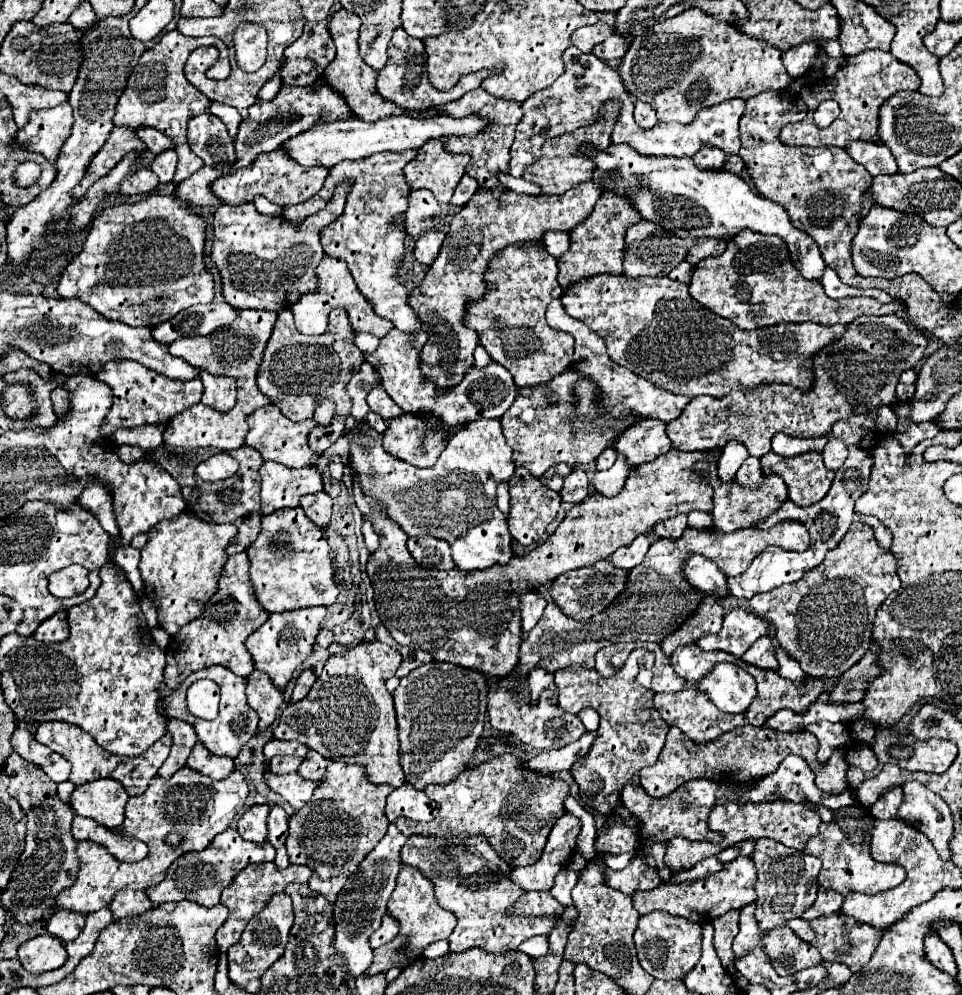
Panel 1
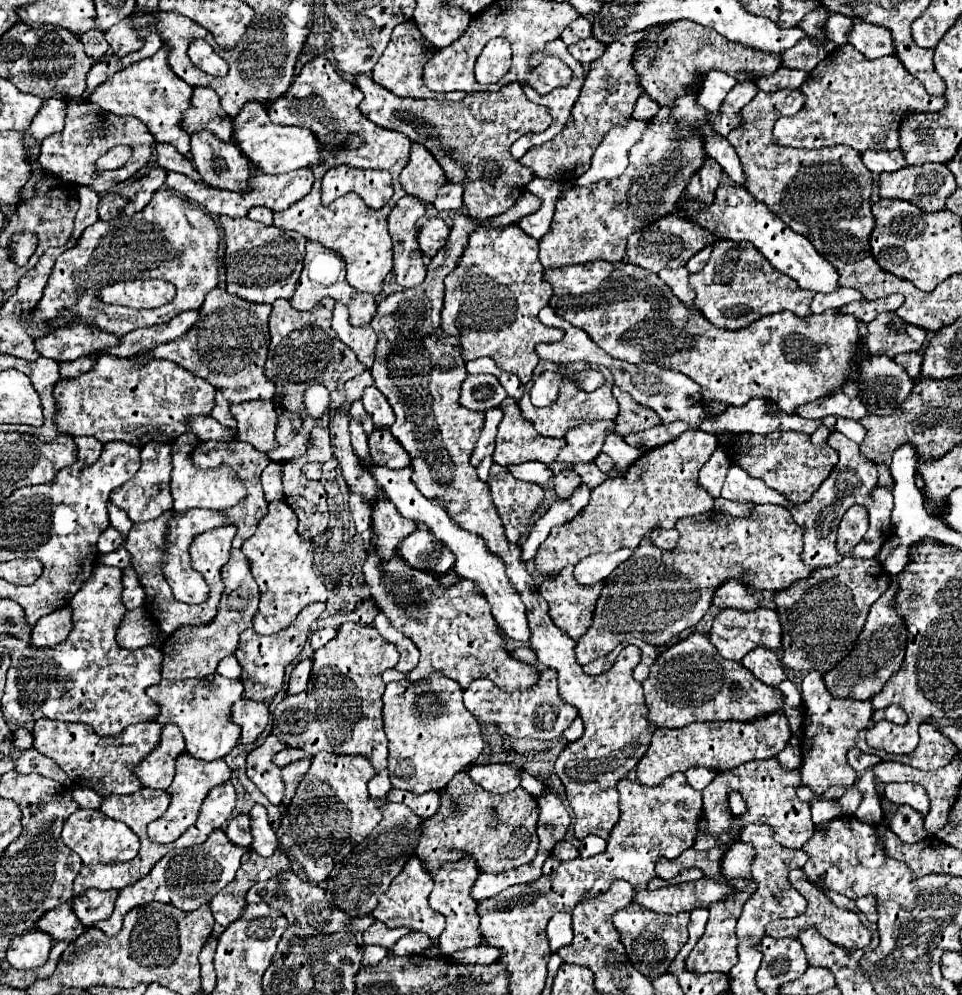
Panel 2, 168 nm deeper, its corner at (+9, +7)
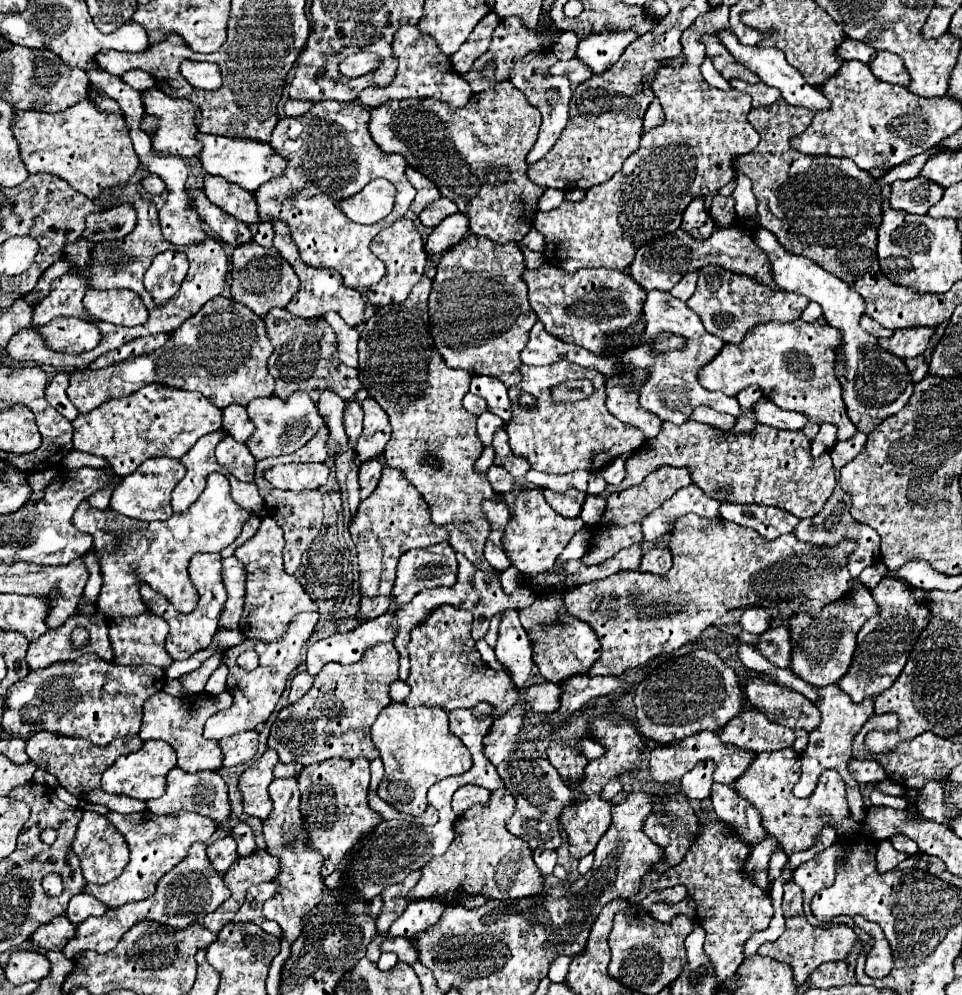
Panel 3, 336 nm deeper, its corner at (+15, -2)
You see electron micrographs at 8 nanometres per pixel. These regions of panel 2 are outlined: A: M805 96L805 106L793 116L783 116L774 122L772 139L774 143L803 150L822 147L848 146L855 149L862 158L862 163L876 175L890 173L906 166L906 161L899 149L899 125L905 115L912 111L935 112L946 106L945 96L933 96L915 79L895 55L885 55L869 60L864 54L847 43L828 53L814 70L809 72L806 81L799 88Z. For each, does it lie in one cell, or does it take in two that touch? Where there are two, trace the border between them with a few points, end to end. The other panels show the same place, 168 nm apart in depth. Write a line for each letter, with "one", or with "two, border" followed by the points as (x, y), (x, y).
A: two, border (898, 149), (867, 149), (859, 152)

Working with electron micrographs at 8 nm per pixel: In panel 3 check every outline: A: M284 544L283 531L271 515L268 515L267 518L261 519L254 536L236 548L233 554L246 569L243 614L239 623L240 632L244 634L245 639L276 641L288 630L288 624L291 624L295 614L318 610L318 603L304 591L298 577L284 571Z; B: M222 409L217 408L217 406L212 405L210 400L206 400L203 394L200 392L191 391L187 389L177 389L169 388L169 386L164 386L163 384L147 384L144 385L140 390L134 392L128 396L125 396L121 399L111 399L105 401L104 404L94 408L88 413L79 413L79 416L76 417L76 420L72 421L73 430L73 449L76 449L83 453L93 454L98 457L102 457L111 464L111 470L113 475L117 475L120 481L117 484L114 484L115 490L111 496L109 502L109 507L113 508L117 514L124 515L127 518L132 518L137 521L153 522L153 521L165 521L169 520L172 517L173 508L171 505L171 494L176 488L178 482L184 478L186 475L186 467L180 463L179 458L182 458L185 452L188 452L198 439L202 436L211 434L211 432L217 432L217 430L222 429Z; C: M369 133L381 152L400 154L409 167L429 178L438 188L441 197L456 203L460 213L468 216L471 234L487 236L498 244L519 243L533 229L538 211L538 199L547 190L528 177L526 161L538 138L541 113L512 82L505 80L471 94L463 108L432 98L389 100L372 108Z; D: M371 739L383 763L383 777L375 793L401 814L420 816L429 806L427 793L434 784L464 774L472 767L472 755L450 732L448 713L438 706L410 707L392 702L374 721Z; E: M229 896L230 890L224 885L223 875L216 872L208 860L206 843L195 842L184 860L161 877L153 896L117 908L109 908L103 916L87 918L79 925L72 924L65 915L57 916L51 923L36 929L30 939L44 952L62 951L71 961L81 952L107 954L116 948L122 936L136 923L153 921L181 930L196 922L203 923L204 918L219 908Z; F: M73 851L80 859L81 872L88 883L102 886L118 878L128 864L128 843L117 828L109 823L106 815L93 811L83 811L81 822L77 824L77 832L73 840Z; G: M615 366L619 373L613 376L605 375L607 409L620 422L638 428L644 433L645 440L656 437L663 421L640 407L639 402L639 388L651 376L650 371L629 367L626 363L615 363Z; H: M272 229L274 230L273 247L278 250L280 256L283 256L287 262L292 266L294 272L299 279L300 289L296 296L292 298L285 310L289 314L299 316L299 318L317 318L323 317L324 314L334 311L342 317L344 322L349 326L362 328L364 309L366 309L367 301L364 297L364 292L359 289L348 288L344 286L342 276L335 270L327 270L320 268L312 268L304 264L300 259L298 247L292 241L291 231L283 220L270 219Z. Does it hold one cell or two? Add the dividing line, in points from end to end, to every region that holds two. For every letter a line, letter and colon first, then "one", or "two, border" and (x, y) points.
A: one
B: two, border (178, 459), (166, 456), (150, 457), (120, 480)
C: one
D: one
E: two, border (77, 925), (75, 934), (61, 950)
F: one
G: one
H: one

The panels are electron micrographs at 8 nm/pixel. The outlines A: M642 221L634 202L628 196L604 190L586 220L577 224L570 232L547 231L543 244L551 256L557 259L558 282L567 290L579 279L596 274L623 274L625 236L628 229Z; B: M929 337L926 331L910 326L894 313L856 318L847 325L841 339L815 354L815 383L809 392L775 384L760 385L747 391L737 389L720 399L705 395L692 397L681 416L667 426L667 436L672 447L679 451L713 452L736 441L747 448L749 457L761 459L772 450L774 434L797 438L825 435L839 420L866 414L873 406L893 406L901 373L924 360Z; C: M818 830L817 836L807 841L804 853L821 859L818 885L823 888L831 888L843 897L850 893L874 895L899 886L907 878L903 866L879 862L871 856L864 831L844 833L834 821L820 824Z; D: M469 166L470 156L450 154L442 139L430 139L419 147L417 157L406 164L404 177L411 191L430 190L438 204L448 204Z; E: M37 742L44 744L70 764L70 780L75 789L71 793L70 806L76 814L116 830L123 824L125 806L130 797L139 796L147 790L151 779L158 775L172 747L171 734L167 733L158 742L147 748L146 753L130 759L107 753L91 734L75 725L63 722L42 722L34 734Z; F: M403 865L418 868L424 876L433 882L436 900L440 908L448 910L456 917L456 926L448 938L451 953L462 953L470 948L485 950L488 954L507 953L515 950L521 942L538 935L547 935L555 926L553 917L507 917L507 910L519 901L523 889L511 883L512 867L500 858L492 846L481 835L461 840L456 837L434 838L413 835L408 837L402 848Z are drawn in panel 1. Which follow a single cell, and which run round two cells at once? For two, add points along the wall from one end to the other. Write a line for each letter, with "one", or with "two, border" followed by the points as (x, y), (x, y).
A: two, border (568, 233), (569, 244), (556, 258)
B: one
C: one
D: one
E: two, border (75, 785), (99, 778), (111, 777), (123, 787), (129, 797)
F: one

